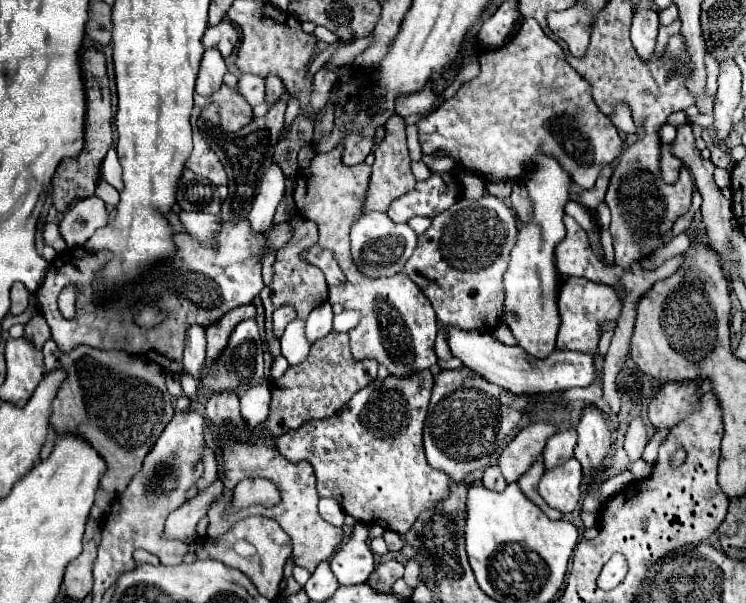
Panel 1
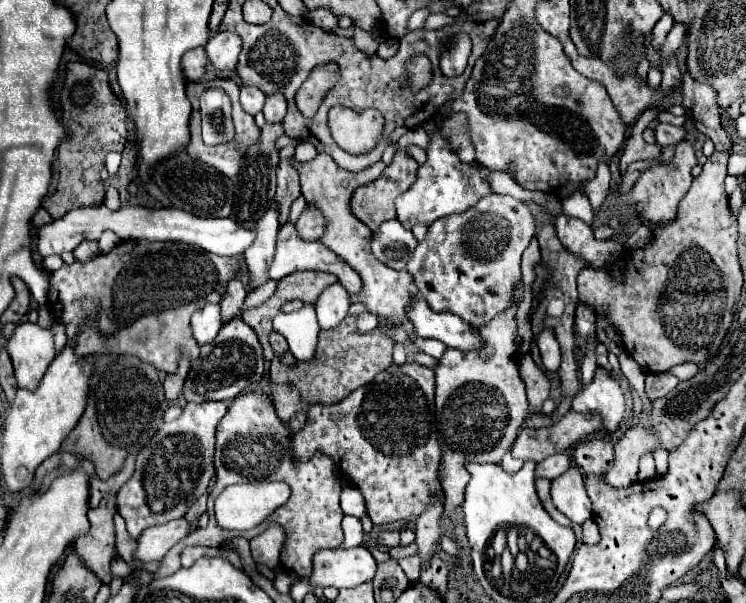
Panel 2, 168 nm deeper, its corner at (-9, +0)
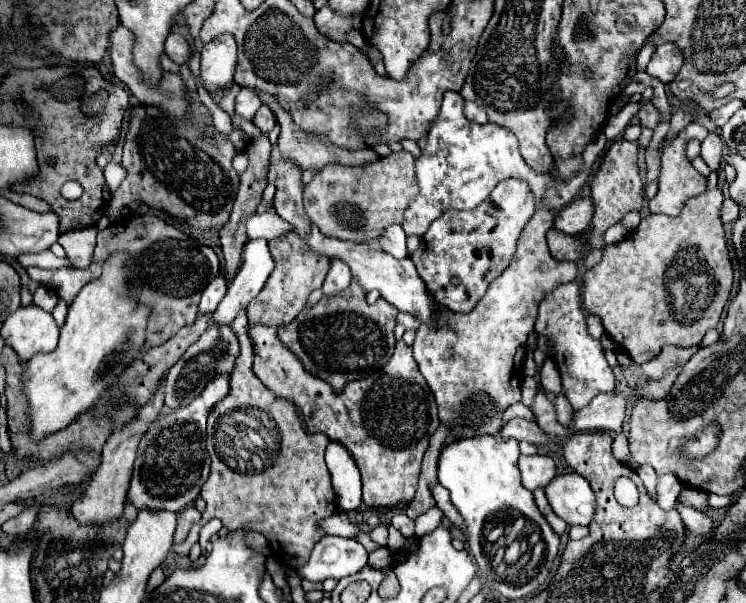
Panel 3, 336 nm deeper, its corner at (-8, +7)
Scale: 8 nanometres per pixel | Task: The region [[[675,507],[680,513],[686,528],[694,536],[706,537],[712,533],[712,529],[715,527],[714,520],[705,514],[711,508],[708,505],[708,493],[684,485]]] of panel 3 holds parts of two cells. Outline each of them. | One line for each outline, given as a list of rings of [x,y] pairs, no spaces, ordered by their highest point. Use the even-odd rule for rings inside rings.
[[[684,485],[682,487],[679,501],[681,504],[685,504],[688,507],[694,508],[694,510],[698,510],[703,513],[711,508],[708,505],[708,493],[704,493],[703,490],[693,489],[688,485]]]
[[[680,501],[676,503],[675,507],[678,513],[680,513],[686,528],[688,528],[694,536],[706,537],[712,533],[712,529],[715,527],[714,520],[706,516],[705,513],[694,510],[694,508],[688,507],[685,504],[681,504]]]

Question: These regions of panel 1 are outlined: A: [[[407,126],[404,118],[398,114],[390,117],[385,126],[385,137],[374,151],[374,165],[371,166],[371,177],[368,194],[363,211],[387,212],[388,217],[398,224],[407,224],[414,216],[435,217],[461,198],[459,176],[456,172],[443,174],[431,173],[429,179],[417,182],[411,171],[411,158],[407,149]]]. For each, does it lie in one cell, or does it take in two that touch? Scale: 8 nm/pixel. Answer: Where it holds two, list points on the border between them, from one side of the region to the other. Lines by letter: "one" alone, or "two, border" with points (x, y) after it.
A: two, border (417, 182), (409, 191), (397, 198), (386, 209), (387, 211)

